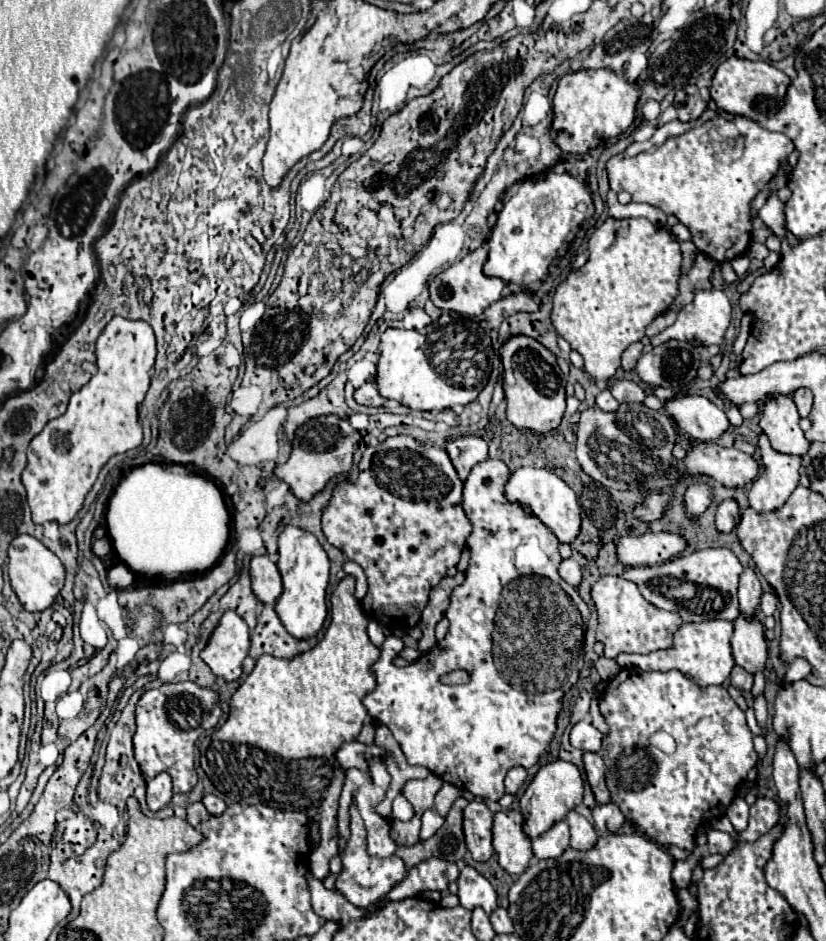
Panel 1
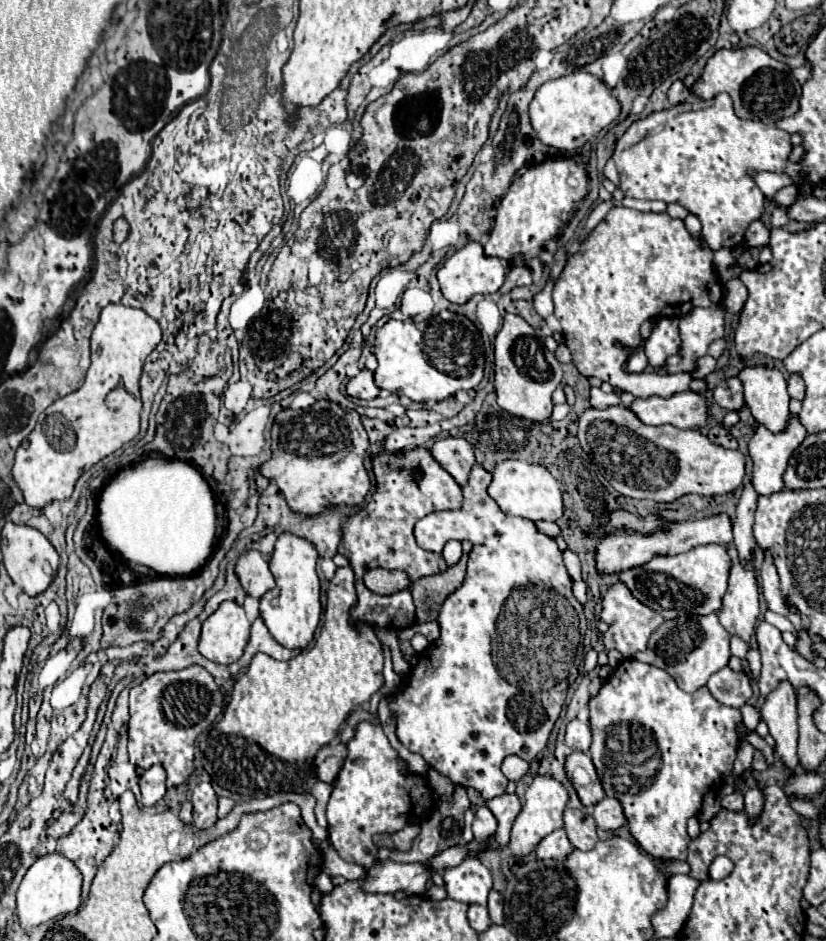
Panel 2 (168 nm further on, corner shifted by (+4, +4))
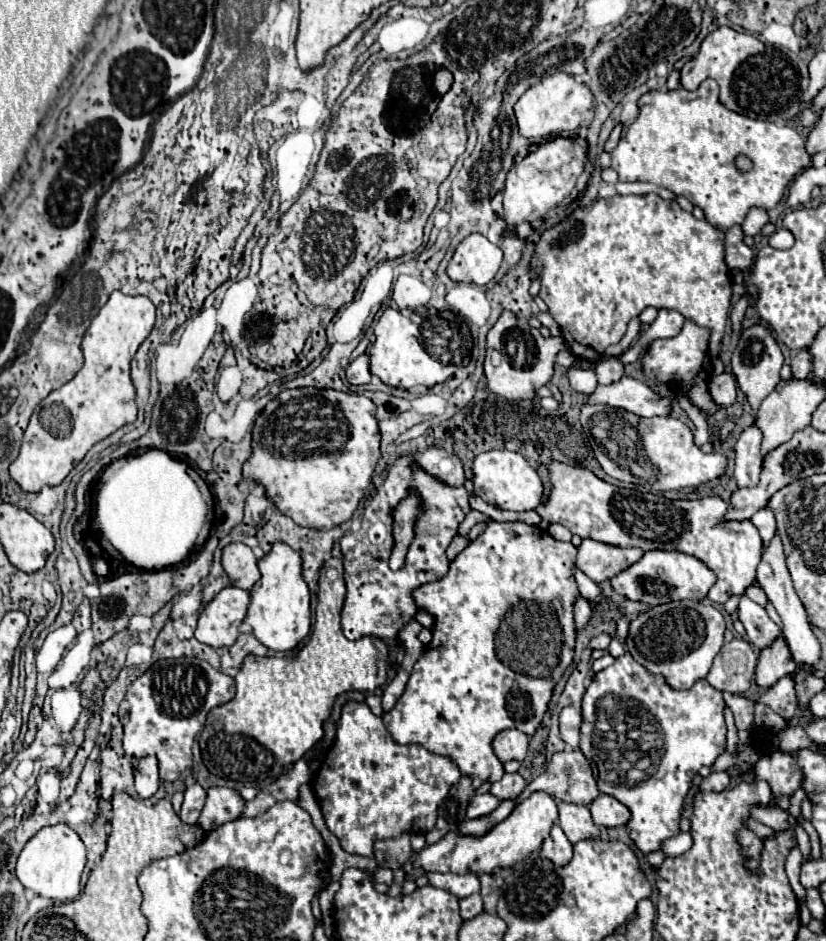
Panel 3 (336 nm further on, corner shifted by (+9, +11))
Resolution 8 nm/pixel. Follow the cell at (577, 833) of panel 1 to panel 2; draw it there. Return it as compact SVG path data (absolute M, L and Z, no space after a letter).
M564 810L564 830L568 840L578 850L592 850L598 842L594 818L584 810Z

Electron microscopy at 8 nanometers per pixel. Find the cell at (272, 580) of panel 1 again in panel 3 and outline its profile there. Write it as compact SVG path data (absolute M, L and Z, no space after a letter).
M231 543L223 549L223 569L239 589L251 589L261 579L257 557L245 543Z

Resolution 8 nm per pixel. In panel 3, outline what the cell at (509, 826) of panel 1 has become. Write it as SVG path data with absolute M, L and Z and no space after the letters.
M505 773L501 781L491 785L489 793L493 793L501 801L509 801L509 799L517 799L523 793L523 789L525 789L525 781L519 773L513 773L513 775Z

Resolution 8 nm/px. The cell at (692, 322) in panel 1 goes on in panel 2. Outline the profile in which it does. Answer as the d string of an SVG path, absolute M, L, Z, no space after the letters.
M694 308L690 316L680 318L682 344L674 358L666 360L666 372L694 372L698 358L708 352L708 346L724 338L724 310Z

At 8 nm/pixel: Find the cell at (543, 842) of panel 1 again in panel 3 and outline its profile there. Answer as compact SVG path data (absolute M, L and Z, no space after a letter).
M553 825L551 835L543 841L541 853L551 859L555 865L567 865L573 857L573 845L569 843L569 839L565 837L565 833L561 831L559 825Z

